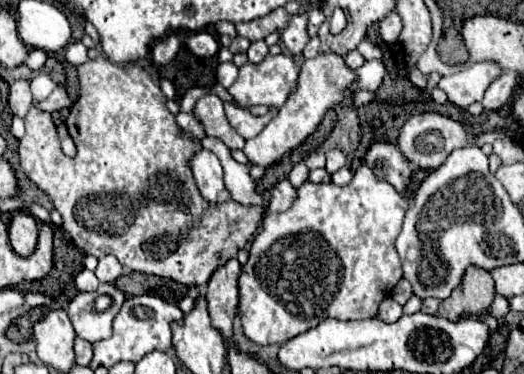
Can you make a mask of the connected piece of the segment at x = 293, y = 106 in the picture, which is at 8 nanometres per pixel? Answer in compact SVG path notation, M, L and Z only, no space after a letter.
M321 53L315 59L307 59L303 63L301 73L299 73L297 89L289 95L285 105L267 123L267 127L257 137L253 137L245 143L243 151L249 159L249 163L259 165L259 167L271 167L273 163L281 161L281 157L285 153L299 147L317 129L317 125L321 123L327 109L331 109L337 103L345 103L345 101L349 103L351 101L351 93L345 93L345 97L341 97L341 89L345 89L345 85L349 85L349 81L353 81L353 73L343 63L341 55L335 55L335 53L323 55Z

